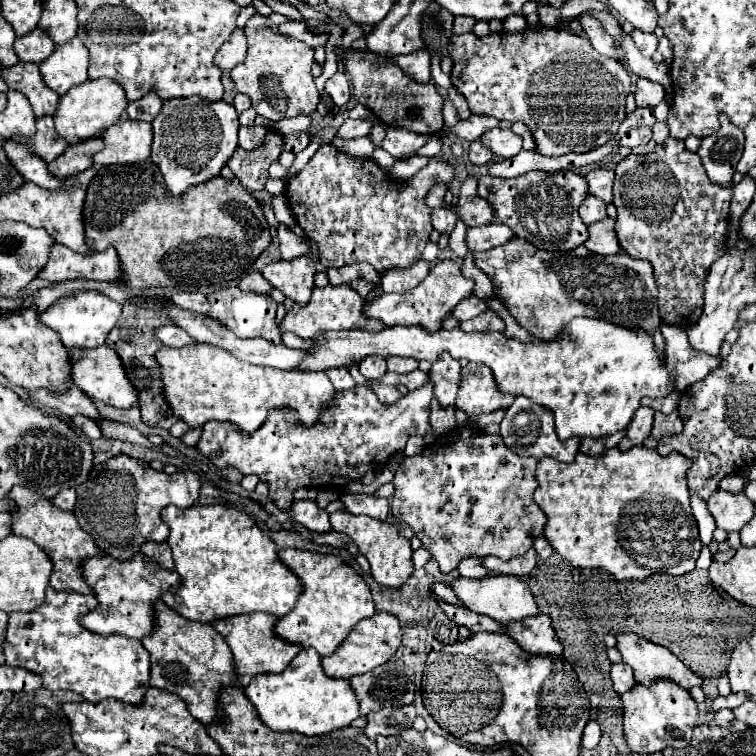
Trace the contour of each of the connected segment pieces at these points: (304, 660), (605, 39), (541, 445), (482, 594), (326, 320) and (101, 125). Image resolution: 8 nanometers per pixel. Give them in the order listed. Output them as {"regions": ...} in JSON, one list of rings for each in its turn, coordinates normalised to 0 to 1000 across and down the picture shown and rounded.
{"regions":[[[[399,858],[386,880],[368,893],[347,890],[323,911],[328,925],[339,933],[344,951],[360,967],[389,967],[405,975],[429,972],[460,962],[474,946],[474,925],[458,898],[439,898],[426,888],[423,869],[415,858]]],[[[772,15],[765,25],[767,25],[770,38],[772,38],[775,49],[780,52],[783,62],[786,62],[794,73],[815,78],[815,60],[812,60],[810,49],[799,41],[799,36],[794,33],[794,28],[788,28],[788,25],[780,20],[780,15]]],[[[685,522],[680,533],[669,541],[669,549],[661,560],[661,575],[667,578],[667,586],[675,594],[683,594],[683,599],[688,602],[704,602],[709,607],[717,607],[725,602],[738,610],[754,612],[759,610],[765,591],[767,591],[767,578],[754,578],[749,583],[741,583],[735,575],[735,565],[733,565],[733,546],[717,536],[706,536],[693,522]]],[[[643,761],[638,766],[603,763],[595,776],[598,776],[601,787],[614,798],[614,803],[619,803],[619,806],[624,806],[630,811],[646,813],[646,816],[651,816],[653,821],[661,821],[661,824],[690,821],[693,816],[714,811],[698,774],[690,771],[680,761]]],[[[431,377],[431,380],[415,380],[413,396],[405,403],[389,401],[386,409],[378,414],[376,425],[370,427],[373,440],[389,440],[402,448],[413,448],[421,443],[429,443],[434,438],[460,438],[460,435],[487,435],[497,438],[505,435],[503,425],[487,422],[481,414],[481,396],[474,390],[474,385],[463,382],[460,377]]],[[[119,104],[116,110],[106,110],[95,115],[87,126],[79,128],[77,144],[71,149],[71,165],[79,181],[85,181],[93,192],[101,192],[106,187],[122,184],[122,181],[135,181],[138,171],[151,165],[159,152],[164,149],[169,134],[164,118],[148,107],[148,104]]]]}

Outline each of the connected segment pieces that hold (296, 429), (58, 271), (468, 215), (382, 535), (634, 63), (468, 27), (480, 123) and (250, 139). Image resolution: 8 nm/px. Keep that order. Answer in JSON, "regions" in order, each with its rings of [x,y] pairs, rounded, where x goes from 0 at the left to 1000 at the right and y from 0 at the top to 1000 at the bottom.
{"regions":[[[[571,501],[553,512],[550,517],[537,520],[519,536],[508,536],[500,530],[500,525],[492,520],[489,512],[468,512],[460,517],[447,517],[444,530],[439,530],[439,541],[429,546],[423,554],[423,562],[413,567],[402,567],[399,562],[392,562],[392,552],[386,546],[360,546],[354,557],[336,573],[320,573],[317,567],[310,567],[307,560],[291,560],[291,557],[275,557],[267,562],[267,575],[262,583],[262,597],[272,602],[286,618],[310,618],[320,623],[323,628],[341,628],[347,636],[354,639],[357,644],[357,660],[373,673],[384,676],[384,668],[389,663],[386,649],[394,644],[458,644],[460,639],[474,639],[476,631],[484,623],[503,623],[511,612],[513,604],[534,594],[537,583],[542,575],[561,575],[571,565],[566,560],[569,549],[569,530],[574,525],[574,509]]],[[[71,321],[63,348],[53,356],[50,366],[66,374],[90,369],[153,372],[159,366],[159,351],[151,327],[143,327],[135,335],[101,335],[85,324]]],[[[619,234],[608,247],[608,266],[603,271],[606,284],[614,290],[619,300],[635,300],[648,298],[653,290],[653,276],[643,263],[635,263],[632,258],[624,261],[624,242],[630,242],[627,234]]],[[[455,673],[439,679],[437,692],[439,692],[442,702],[450,702],[450,705],[458,705],[460,710],[466,710],[466,716],[474,721],[476,731],[484,734],[484,739],[489,742],[492,763],[503,774],[529,776],[537,769],[537,763],[542,763],[542,758],[548,755],[542,716],[529,708],[529,694],[526,692],[508,692],[508,689],[487,684],[487,681],[466,681]]],[[[825,46],[825,54],[823,54],[823,62],[828,67],[828,83],[831,89],[847,99],[847,102],[854,102],[860,107],[870,107],[873,112],[878,112],[878,118],[886,123],[889,120],[889,110],[886,110],[886,97],[884,97],[884,86],[876,81],[876,83],[865,83],[862,78],[854,78],[839,60],[839,54]]],[[[603,22],[601,25],[601,46],[611,46],[611,44],[622,44],[627,36],[627,25],[624,22]]],[[[622,152],[619,157],[608,157],[601,168],[595,168],[595,176],[601,176],[611,187],[627,187],[635,181],[643,171],[659,168],[656,155],[643,155],[643,152]]],[[[333,165],[333,168],[317,168],[317,176],[315,176],[315,184],[317,184],[317,194],[325,197],[325,200],[333,200],[339,194],[347,192],[349,187],[349,179],[352,179],[352,168],[344,168],[344,165]]]]}

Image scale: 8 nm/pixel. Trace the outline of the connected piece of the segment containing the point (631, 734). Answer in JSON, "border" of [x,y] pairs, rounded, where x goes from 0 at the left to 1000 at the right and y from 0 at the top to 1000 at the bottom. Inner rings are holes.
{"border":[[[870,898],[862,906],[841,903],[836,911],[820,919],[825,933],[825,975],[839,996],[862,999],[878,988],[902,991],[915,975],[915,964],[923,956],[923,935],[907,911],[886,898]]]}

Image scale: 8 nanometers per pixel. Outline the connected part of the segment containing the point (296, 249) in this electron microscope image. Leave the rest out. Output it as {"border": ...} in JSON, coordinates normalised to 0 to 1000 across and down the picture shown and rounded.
{"border":[[[368,298],[365,303],[365,311],[368,311],[368,319],[370,319],[370,337],[376,343],[386,343],[386,340],[394,340],[394,337],[407,337],[410,327],[402,316],[397,316],[392,308],[386,308],[384,300],[378,298]]]}

